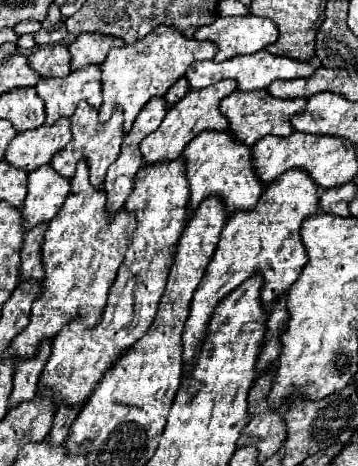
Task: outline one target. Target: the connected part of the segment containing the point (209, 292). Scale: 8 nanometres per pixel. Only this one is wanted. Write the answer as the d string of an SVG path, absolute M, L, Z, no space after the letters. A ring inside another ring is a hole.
M288 170L282 176L278 176L274 182L270 182L258 204L252 210L238 210L230 214L226 220L226 226L220 234L218 248L212 256L212 262L206 268L206 274L202 278L202 284L194 292L194 300L190 306L190 316L186 320L186 328L182 334L184 344L184 374L194 364L194 354L200 346L200 340L206 334L206 324L210 320L210 314L214 306L230 294L238 284L248 280L252 274L264 276L262 286L262 300L264 304L272 304L278 296L282 296L300 276L308 256L306 248L300 240L300 224L304 218L320 212L320 188L310 180L310 174L306 170Z

